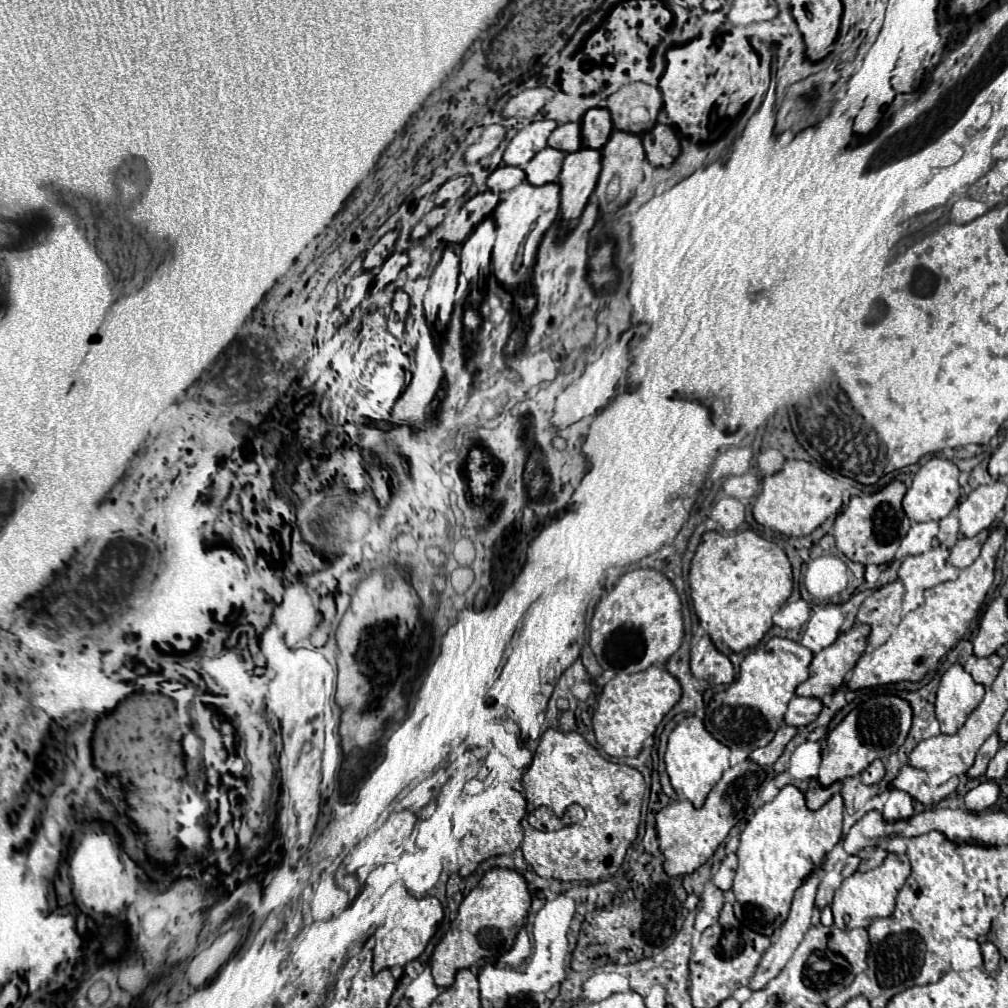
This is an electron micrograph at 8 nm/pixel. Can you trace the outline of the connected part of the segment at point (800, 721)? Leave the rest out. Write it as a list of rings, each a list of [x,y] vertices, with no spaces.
[[[793,697],[785,713],[784,721],[787,725],[803,727],[815,721],[821,709],[823,709],[823,701],[817,697]]]

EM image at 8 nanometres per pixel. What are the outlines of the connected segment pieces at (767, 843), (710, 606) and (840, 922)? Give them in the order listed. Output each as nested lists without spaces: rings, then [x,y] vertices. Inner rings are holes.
[[[783,787],[771,803],[765,803],[753,815],[747,829],[741,833],[741,843],[737,849],[739,867],[733,881],[735,917],[755,933],[773,935],[789,915],[793,893],[813,871],[823,865],[827,853],[831,853],[839,843],[841,829],[841,795],[833,795],[833,799],[821,809],[809,811],[805,807],[803,793],[797,787]]]
[[[707,531],[691,561],[689,585],[701,627],[723,655],[731,655],[756,647],[773,627],[771,617],[793,591],[793,573],[785,551],[753,531],[735,535]]]
[[[889,853],[885,863],[877,869],[871,869],[871,871],[865,871],[865,873],[855,871],[851,877],[847,877],[841,883],[841,887],[835,893],[835,899],[833,899],[833,905],[831,905],[835,927],[845,929],[845,931],[851,931],[855,927],[867,929],[873,919],[889,917],[895,909],[895,897],[897,897],[899,889],[903,887],[905,879],[909,877],[909,873],[911,873],[909,859],[905,855],[895,855],[895,853]]]

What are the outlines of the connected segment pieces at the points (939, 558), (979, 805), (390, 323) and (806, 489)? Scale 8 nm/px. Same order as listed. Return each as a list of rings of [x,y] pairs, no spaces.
[[[933,547],[927,553],[905,557],[899,567],[899,579],[905,585],[903,613],[909,613],[923,603],[925,589],[959,577],[959,569],[949,565],[947,557],[949,551],[943,547]]]
[[[983,781],[965,795],[965,807],[973,813],[985,811],[999,799],[999,785],[995,781]]]
[[[391,303],[391,311],[385,313],[385,321],[387,321],[387,333],[395,339],[401,339],[403,331],[405,331],[405,319],[409,315],[409,307],[407,305],[399,305],[399,303]]]
[[[787,461],[779,473],[763,479],[763,489],[753,505],[755,521],[783,535],[791,535],[791,537],[809,535],[829,517],[825,483],[833,483],[833,479],[823,469],[807,461]]]

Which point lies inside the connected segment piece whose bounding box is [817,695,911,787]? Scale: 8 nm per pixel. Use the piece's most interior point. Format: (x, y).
(876, 729)

